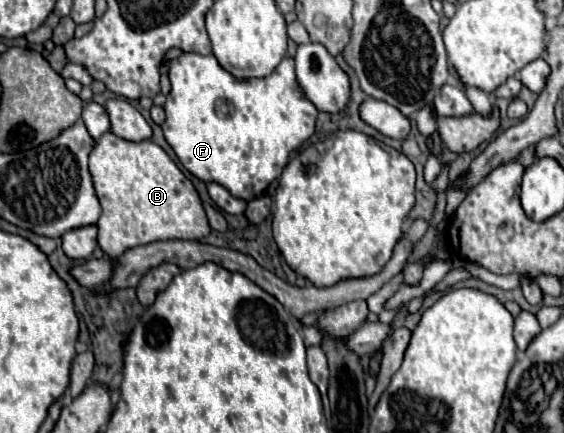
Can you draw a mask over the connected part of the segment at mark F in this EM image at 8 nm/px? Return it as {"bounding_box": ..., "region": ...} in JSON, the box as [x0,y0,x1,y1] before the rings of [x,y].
{"bounding_box":[163,52,317,202],"region":[[[185,52],[171,62],[169,68],[171,92],[165,102],[163,134],[179,162],[195,178],[203,182],[215,182],[227,188],[235,198],[251,202],[263,196],[273,180],[279,178],[289,154],[297,150],[313,132],[317,120],[317,108],[309,102],[295,78],[293,58],[283,58],[281,64],[265,78],[237,80],[219,66],[213,54],[201,56]]]}

